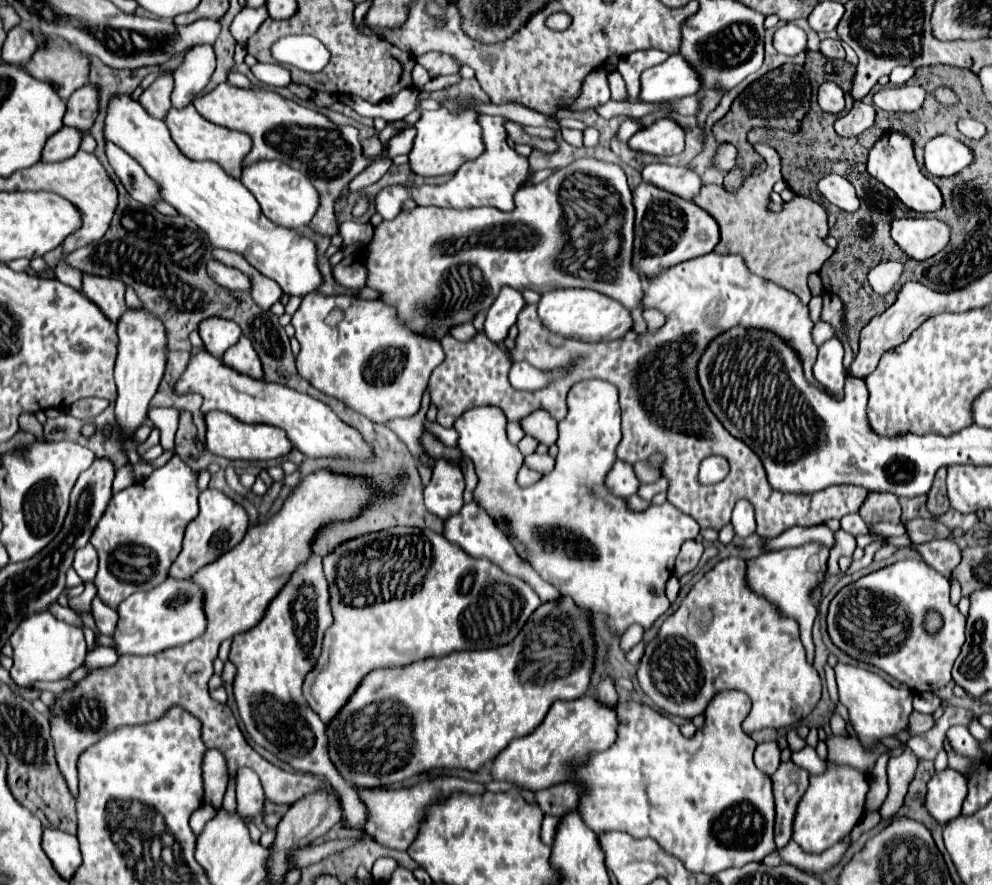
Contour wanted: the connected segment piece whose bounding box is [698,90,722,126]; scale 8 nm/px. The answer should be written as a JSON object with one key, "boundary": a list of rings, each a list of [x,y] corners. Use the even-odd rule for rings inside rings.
{"boundary":[[[700,90],[700,94],[702,94],[702,110],[700,110],[700,114],[698,114],[698,122],[700,122],[700,126],[704,124],[704,120],[706,120],[706,116],[716,108],[716,104],[720,102],[720,96],[722,96],[722,92],[716,92],[716,90]]]}

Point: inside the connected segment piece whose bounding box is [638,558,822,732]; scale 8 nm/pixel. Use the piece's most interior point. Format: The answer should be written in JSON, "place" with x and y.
{"place":[722,633]}

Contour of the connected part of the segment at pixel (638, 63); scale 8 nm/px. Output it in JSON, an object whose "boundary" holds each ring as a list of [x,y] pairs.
{"boundary":[[[640,50],[640,52],[632,52],[632,54],[620,58],[618,72],[622,74],[622,78],[626,82],[626,90],[628,90],[628,98],[630,100],[638,98],[638,92],[640,92],[640,74],[646,68],[664,62],[666,58],[668,58],[668,54],[660,50]]]}

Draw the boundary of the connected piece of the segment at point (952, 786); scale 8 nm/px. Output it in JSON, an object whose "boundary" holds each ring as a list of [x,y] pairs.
{"boundary":[[[956,770],[936,772],[928,782],[928,792],[924,796],[924,808],[938,824],[948,824],[962,812],[962,802],[966,798],[966,778]]]}

